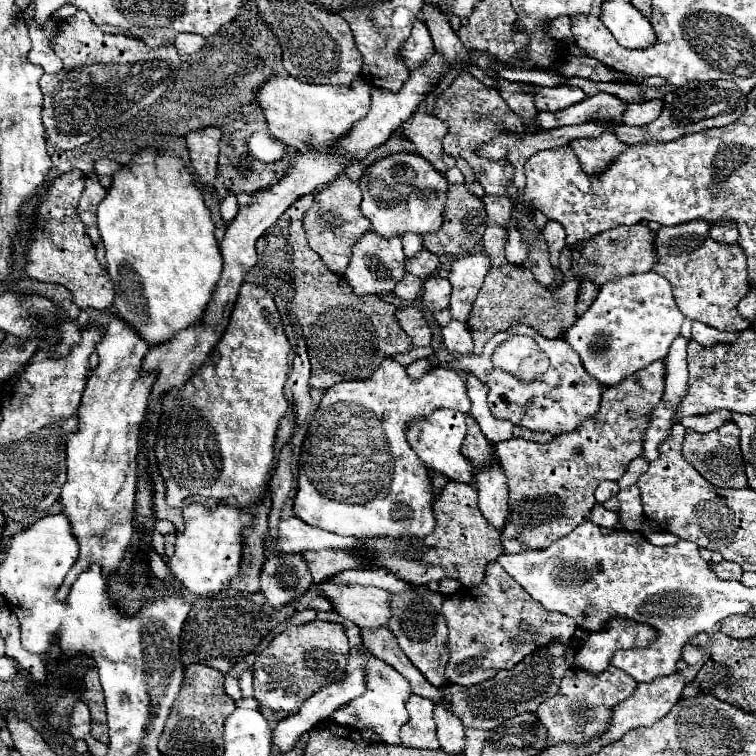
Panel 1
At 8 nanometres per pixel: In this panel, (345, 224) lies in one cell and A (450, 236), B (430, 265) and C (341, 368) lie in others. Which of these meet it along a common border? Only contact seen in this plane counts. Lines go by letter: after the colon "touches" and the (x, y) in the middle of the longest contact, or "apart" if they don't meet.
A: apart
B: apart
C: touches (318, 253)

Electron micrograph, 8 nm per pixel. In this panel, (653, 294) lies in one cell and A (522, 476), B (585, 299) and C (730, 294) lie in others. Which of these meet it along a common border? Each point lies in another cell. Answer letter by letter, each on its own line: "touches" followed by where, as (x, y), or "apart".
A: touches (634, 373)
B: touches (591, 303)
C: touches (671, 291)

